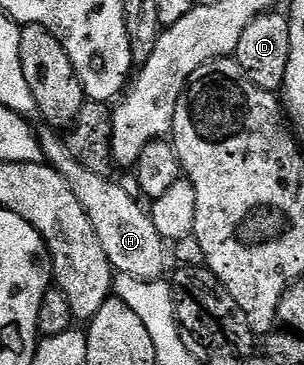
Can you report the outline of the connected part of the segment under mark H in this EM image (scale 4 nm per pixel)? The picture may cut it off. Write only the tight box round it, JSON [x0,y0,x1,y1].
[36,126,168,281]

